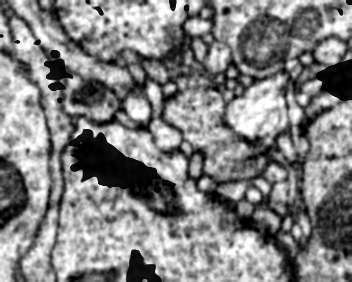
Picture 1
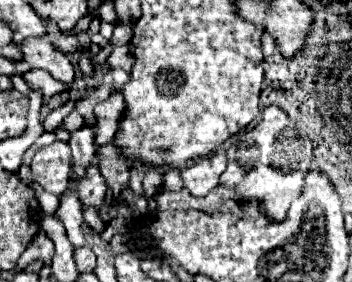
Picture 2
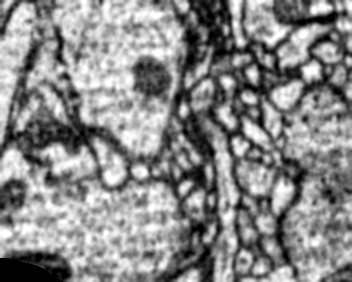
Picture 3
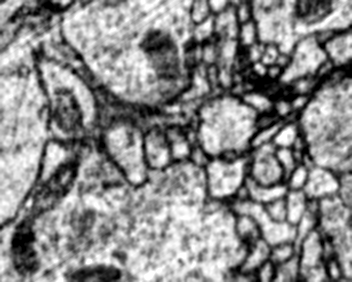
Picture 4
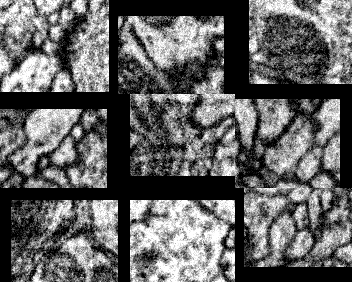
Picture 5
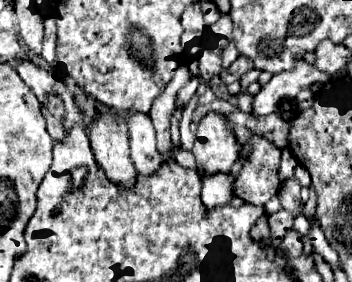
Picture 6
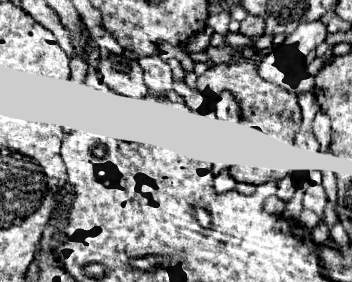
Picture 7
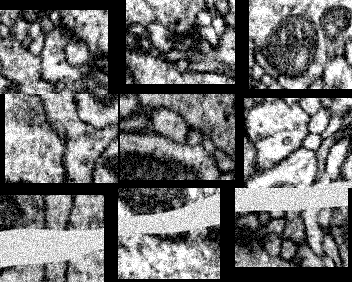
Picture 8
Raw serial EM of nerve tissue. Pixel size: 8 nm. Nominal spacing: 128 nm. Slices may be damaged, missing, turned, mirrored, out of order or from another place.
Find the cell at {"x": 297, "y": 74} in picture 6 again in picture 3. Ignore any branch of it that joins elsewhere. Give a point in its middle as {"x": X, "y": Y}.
{"x": 295, "y": 52}

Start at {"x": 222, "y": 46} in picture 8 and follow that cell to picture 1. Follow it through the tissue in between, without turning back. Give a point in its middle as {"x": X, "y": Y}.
{"x": 219, "y": 57}

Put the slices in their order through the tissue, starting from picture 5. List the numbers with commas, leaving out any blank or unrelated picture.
5, 2, 3, 4, 6, 7, 1, 8

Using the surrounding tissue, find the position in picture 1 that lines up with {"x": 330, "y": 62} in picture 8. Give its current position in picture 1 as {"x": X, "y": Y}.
{"x": 296, "y": 62}

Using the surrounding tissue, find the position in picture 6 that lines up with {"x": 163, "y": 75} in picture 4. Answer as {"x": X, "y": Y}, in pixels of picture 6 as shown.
{"x": 157, "y": 90}

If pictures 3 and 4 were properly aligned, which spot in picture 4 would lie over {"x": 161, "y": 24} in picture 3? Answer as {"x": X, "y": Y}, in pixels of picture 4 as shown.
{"x": 182, "y": 21}

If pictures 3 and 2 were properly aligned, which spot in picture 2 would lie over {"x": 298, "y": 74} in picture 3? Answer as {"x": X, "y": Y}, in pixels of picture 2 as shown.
{"x": 29, "y": 64}

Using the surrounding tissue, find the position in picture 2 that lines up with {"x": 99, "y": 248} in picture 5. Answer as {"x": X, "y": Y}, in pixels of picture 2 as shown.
{"x": 250, "y": 131}

